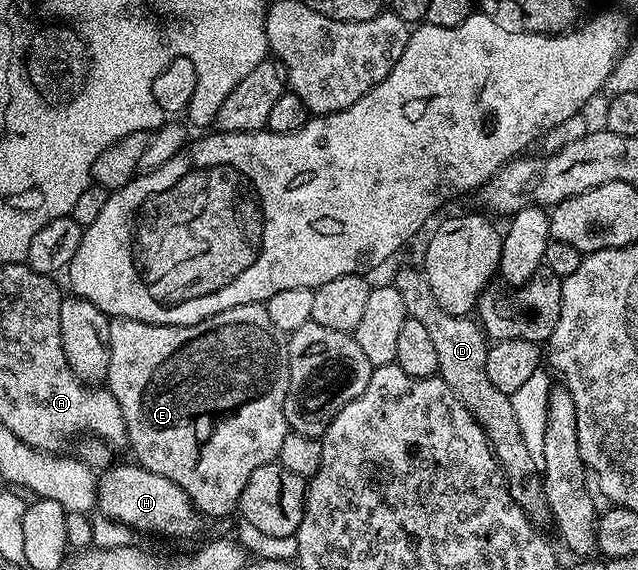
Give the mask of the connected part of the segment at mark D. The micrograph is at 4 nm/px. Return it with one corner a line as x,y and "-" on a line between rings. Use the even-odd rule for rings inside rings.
418,267
401,269
393,277
393,283
405,302
408,317
421,322
421,326
425,326
425,331
431,335
433,346
437,349
439,379
446,382
453,394
457,394
465,410
469,410
469,414
473,414
475,421
482,426
487,444
499,462
512,498
527,512
532,524
543,526
543,523
548,523
551,511
543,493
541,472
537,461
525,446
525,438
521,438
521,426
517,426
517,414
513,414
513,402
508,393
497,390
497,386
489,382
489,374
485,370
489,337
483,331
482,323
475,321
474,324
470,315
449,314
449,310
445,310
441,302
433,298
433,286
429,286
427,275

